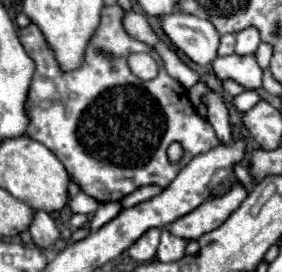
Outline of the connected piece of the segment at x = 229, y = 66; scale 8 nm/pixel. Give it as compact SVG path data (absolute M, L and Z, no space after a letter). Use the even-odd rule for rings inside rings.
M230 54L224 58L216 58L214 62L214 72L220 80L236 80L244 88L258 90L262 86L262 68L256 62L256 56L238 56Z

